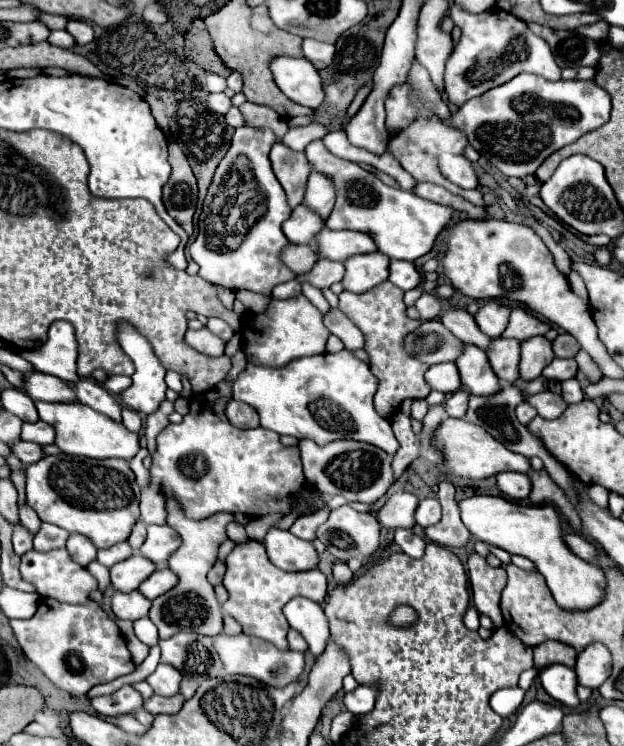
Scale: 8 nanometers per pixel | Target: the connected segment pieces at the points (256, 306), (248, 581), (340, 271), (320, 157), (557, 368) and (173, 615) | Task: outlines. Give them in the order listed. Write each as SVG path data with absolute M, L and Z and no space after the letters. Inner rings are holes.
M236 290L236 298L246 306L248 312L252 314L262 314L266 312L272 296L262 296L262 294L254 294L250 290Z
M246 540L236 544L226 558L224 588L228 590L230 598L222 604L222 608L240 623L245 634L260 636L262 640L276 644L280 650L288 650L288 624L282 614L282 606L294 596L308 596L310 600L322 603L326 596L326 586L328 580L318 568L306 572L280 570L274 564L270 564L270 558L266 556L266 548L262 542ZM274 608L278 608L278 612L274 612Z
M318 260L312 268L310 274L298 276L300 282L310 280L318 288L330 288L334 282L340 282L344 278L344 264L342 262L332 262L332 260Z
M320 138L312 140L306 146L306 156L316 172L322 172L334 180L336 190L338 190L336 206L326 220L326 228L366 232L374 238L378 250L390 258L416 260L416 258L428 254L432 250L438 234L450 224L450 220L456 212L450 206L442 206L442 204L424 200L420 196L416 196L414 192L386 186L382 180L378 180L366 168L334 156L330 150L326 150L326 146Z
M554 358L542 372L542 376L546 376L548 380L568 380L574 378L578 372L578 364L576 360L564 360L564 358Z
M174 500L168 502L168 526L172 526L182 538L182 546L168 558L168 568L174 574L178 574L180 582L176 584L176 588L158 596L152 602L150 620L158 626L160 638L170 638L178 632L196 632L204 636L216 636L218 632L222 632L222 610L214 596L212 584L206 580L206 574L216 562L220 542L228 538L226 526L232 520L234 520L234 514L228 514L228 512L218 512L214 516L208 516L206 520L192 520L184 516L178 502Z

